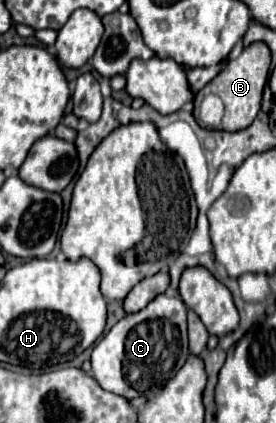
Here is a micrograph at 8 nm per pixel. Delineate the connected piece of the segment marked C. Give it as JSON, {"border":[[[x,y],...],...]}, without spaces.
{"border":[[[166,293],[158,295],[154,301],[150,301],[142,311],[130,313],[124,319],[120,319],[94,347],[92,359],[94,359],[94,379],[104,391],[122,395],[126,399],[136,397],[154,397],[184,365],[188,357],[188,335],[186,335],[186,307],[178,297],[168,297]]]}

